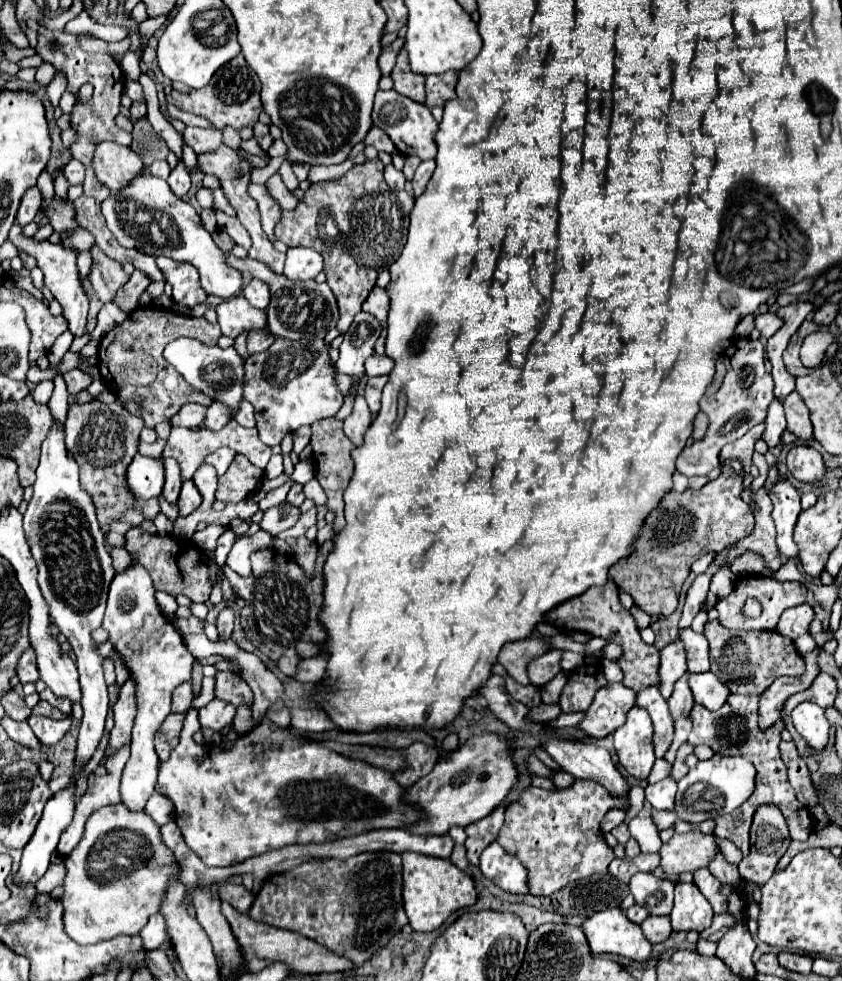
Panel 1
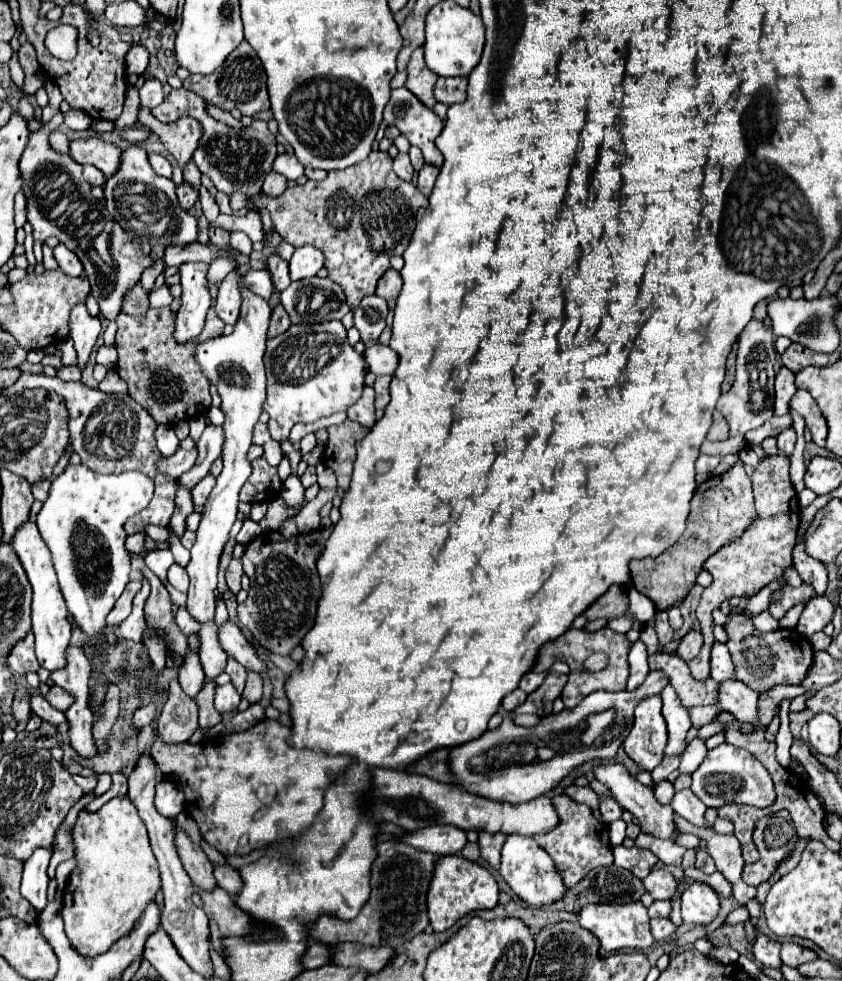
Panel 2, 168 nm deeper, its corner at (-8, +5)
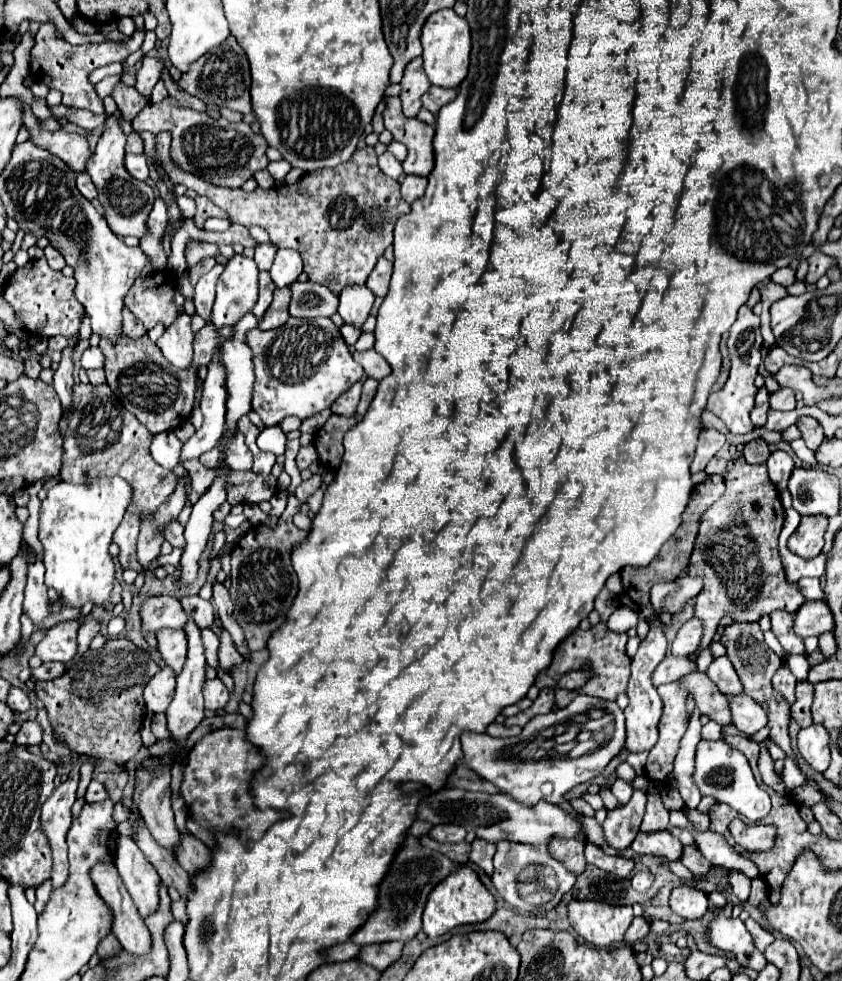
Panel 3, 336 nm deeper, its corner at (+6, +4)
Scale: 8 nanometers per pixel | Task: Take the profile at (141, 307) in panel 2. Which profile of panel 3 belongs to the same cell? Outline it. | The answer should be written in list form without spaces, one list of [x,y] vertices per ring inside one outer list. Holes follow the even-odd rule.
[[[123,308],[123,332],[129,338],[139,338],[139,336],[147,334],[147,328],[141,324],[141,320],[135,314],[131,314],[129,308]]]

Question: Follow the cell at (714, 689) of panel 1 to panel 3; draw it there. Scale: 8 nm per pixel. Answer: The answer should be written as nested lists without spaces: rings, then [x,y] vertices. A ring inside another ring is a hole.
[[[735,694],[733,698],[727,696],[727,702],[729,702],[733,726],[741,734],[747,734],[747,736],[755,734],[767,724],[765,710],[757,702],[753,702],[753,698],[749,698],[747,694]]]

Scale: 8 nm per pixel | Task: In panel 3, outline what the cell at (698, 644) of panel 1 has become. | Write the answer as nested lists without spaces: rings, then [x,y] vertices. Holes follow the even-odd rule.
[[[725,656],[713,658],[713,662],[707,668],[707,676],[715,682],[715,686],[723,694],[739,694],[739,692],[743,692],[741,682],[739,682],[729,658],[725,658]]]

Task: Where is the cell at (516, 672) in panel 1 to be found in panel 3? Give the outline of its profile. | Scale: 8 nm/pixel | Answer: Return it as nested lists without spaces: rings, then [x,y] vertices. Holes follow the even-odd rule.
[[[599,622],[595,628],[589,630],[575,630],[573,634],[569,634],[553,652],[553,660],[549,664],[549,668],[545,668],[543,672],[539,672],[539,676],[535,678],[535,686],[537,688],[545,688],[545,686],[555,686],[557,680],[569,672],[569,670],[577,670],[577,668],[593,668],[593,680],[587,682],[583,688],[579,690],[555,690],[555,698],[557,698],[557,706],[565,708],[577,694],[589,694],[589,696],[597,696],[603,700],[615,700],[615,696],[619,692],[625,692],[627,688],[627,680],[629,680],[629,666],[631,660],[625,654],[625,644],[627,644],[627,634],[615,634],[607,628],[607,624]]]

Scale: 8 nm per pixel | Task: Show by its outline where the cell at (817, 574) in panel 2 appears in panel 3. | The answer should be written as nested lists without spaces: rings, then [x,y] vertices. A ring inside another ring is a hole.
[[[801,578],[799,580],[799,590],[807,600],[823,600],[825,594],[819,586],[819,578]]]

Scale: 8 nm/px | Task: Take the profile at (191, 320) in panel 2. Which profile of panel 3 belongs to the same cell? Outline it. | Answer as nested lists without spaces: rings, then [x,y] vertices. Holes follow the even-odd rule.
[[[181,312],[175,322],[163,332],[163,336],[157,340],[157,346],[161,348],[163,356],[175,364],[177,368],[189,366],[193,358],[193,332],[191,332],[191,316]]]

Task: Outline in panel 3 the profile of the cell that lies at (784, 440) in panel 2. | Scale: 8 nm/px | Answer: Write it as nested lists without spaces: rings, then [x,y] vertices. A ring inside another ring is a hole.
[[[773,450],[769,460],[767,460],[767,468],[769,468],[769,478],[771,482],[783,490],[787,488],[787,480],[789,480],[789,474],[793,472],[795,464],[791,460],[791,456],[785,452],[785,450]]]

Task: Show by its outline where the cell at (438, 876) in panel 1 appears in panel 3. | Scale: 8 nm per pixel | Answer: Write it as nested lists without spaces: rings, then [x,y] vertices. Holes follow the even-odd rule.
[[[463,864],[431,890],[427,904],[425,904],[425,910],[423,910],[423,932],[429,938],[437,938],[459,924],[483,922],[493,914],[493,910],[495,910],[495,898],[481,884],[475,870]]]

